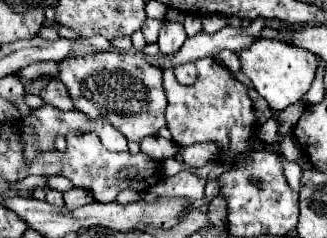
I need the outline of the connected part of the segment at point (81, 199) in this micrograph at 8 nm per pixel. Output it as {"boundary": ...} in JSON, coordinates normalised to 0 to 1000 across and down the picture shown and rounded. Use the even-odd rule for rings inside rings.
{"boundary":[[[214,790],[196,807],[196,849],[202,849],[202,874],[226,882],[226,874],[245,874],[245,866],[263,866],[275,849],[287,849],[287,824],[275,824],[275,807],[263,807],[257,790]]]}

